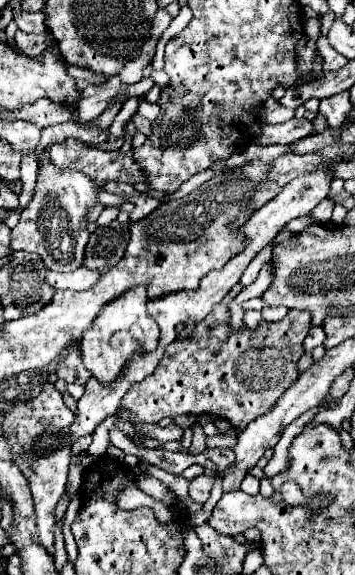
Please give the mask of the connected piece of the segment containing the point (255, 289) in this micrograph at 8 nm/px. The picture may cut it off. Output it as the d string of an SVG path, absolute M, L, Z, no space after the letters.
M271 262L266 263L259 272L256 280L242 291L233 299L233 302L242 304L245 300L260 297L272 284L274 280L275 268Z

